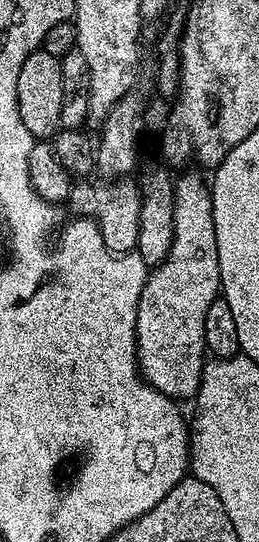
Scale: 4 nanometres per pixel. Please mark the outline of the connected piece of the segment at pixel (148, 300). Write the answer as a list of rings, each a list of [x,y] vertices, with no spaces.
[[[183,175],[174,180],[173,245],[167,260],[148,274],[147,284],[137,305],[135,356],[139,358],[139,374],[153,389],[176,401],[190,400],[199,391],[205,356],[205,315],[215,299],[220,298],[219,262],[217,261],[217,229],[213,229],[213,201],[208,180],[199,175]]]

